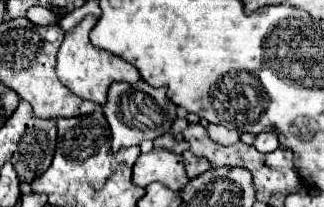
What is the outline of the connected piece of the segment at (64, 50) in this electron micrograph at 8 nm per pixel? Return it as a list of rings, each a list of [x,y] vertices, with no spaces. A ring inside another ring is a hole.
[[[85,16],[75,28],[71,28],[65,34],[65,40],[63,40],[63,44],[59,48],[59,54],[57,54],[57,76],[73,94],[101,106],[103,100],[107,100],[107,88],[113,82],[131,82],[131,84],[135,84],[135,82],[141,80],[141,76],[133,68],[133,64],[129,64],[127,60],[123,60],[119,56],[113,56],[111,52],[99,50],[89,42],[89,32],[95,24],[97,24],[95,16]]]

